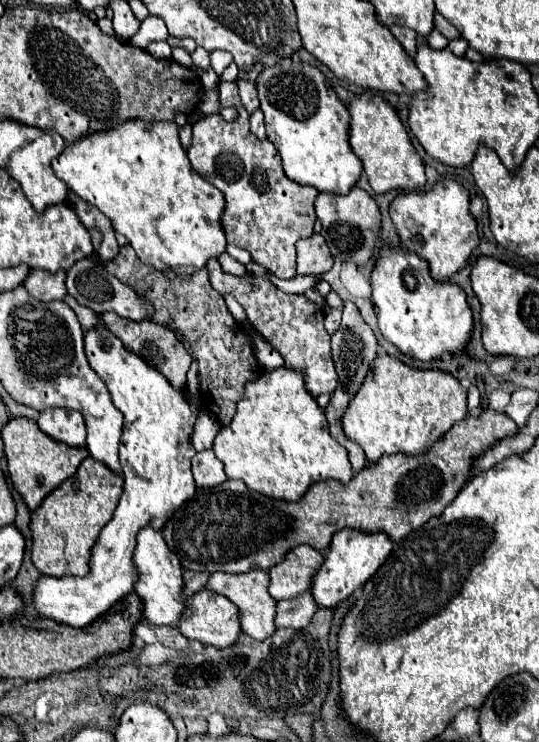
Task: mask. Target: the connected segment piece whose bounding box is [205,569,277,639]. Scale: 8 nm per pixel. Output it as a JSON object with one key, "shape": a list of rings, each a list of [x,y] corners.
{"shape":[[[255,569],[249,573],[241,573],[241,575],[233,575],[233,573],[213,573],[205,585],[205,589],[219,593],[223,597],[227,597],[231,603],[237,605],[239,609],[239,623],[241,623],[241,631],[247,633],[253,639],[267,639],[273,631],[275,631],[275,623],[273,623],[273,607],[275,607],[275,599],[267,593],[269,587],[269,577],[267,571]]]}

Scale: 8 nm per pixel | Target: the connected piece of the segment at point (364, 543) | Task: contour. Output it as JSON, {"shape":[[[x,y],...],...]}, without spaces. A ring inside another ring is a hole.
{"shape":[[[353,529],[337,531],[329,543],[321,567],[313,575],[311,595],[315,603],[321,607],[335,607],[337,603],[345,601],[349,595],[353,595],[353,591],[365,585],[365,581],[377,571],[377,567],[381,567],[381,563],[385,563],[391,547],[393,545],[389,539],[385,539],[385,535],[361,535],[361,531]]]}

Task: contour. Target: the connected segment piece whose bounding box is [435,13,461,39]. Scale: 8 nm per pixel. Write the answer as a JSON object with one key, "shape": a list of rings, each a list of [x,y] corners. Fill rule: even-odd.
{"shape":[[[435,13],[435,29],[439,29],[447,39],[459,39],[459,31],[441,15],[441,13]]]}

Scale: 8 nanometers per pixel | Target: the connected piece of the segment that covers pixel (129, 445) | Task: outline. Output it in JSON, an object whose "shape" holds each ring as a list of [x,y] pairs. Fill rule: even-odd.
{"shape":[[[103,323],[95,325],[93,329],[87,329],[83,333],[85,339],[85,355],[91,365],[91,369],[101,377],[105,387],[111,393],[113,405],[123,413],[123,433],[119,443],[119,461],[123,467],[123,493],[119,497],[119,505],[111,517],[111,521],[101,529],[95,545],[91,547],[91,559],[89,559],[89,573],[85,577],[49,577],[41,575],[35,583],[33,591],[33,607],[41,617],[53,619],[63,625],[71,627],[87,627],[101,611],[107,611],[121,595],[129,595],[133,591],[133,565],[129,563],[129,555],[133,555],[133,543],[135,533],[145,523],[153,523],[153,527],[161,529],[161,523],[165,523],[165,515],[173,511],[173,507],[179,507],[185,503],[185,499],[193,497],[195,491],[195,479],[191,475],[191,459],[197,453],[191,445],[191,433],[197,415],[189,409],[183,393],[175,391],[169,381],[141,361],[133,351],[125,349],[123,341],[115,337]]]}

